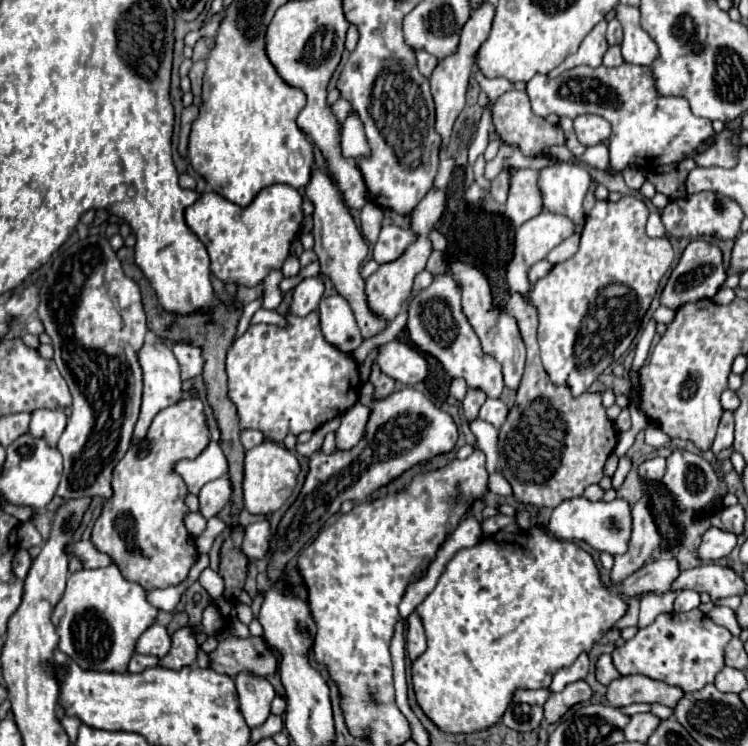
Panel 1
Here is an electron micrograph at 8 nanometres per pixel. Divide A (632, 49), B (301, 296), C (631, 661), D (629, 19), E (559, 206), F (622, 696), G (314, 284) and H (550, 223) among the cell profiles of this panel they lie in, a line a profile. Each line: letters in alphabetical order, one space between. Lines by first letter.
A D
B G
C
E
F
H

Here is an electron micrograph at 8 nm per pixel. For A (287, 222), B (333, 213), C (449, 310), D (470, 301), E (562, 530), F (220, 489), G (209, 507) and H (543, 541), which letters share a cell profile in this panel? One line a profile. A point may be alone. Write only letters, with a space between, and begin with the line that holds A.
A
B
C
D
E
F G
H

